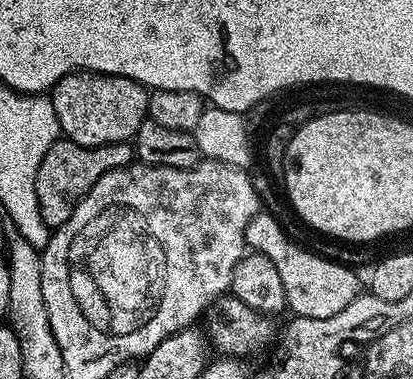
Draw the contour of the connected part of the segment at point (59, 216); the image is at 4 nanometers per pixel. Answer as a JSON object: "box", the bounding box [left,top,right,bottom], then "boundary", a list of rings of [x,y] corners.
{"box":[35,140,135,227],"boundary":[[[59,140],[51,144],[39,172],[35,176],[35,196],[39,196],[39,212],[49,227],[62,226],[71,220],[71,212],[91,192],[91,188],[109,170],[123,168],[134,161],[135,150],[129,142],[116,142],[106,146],[84,146],[68,140]]]}

